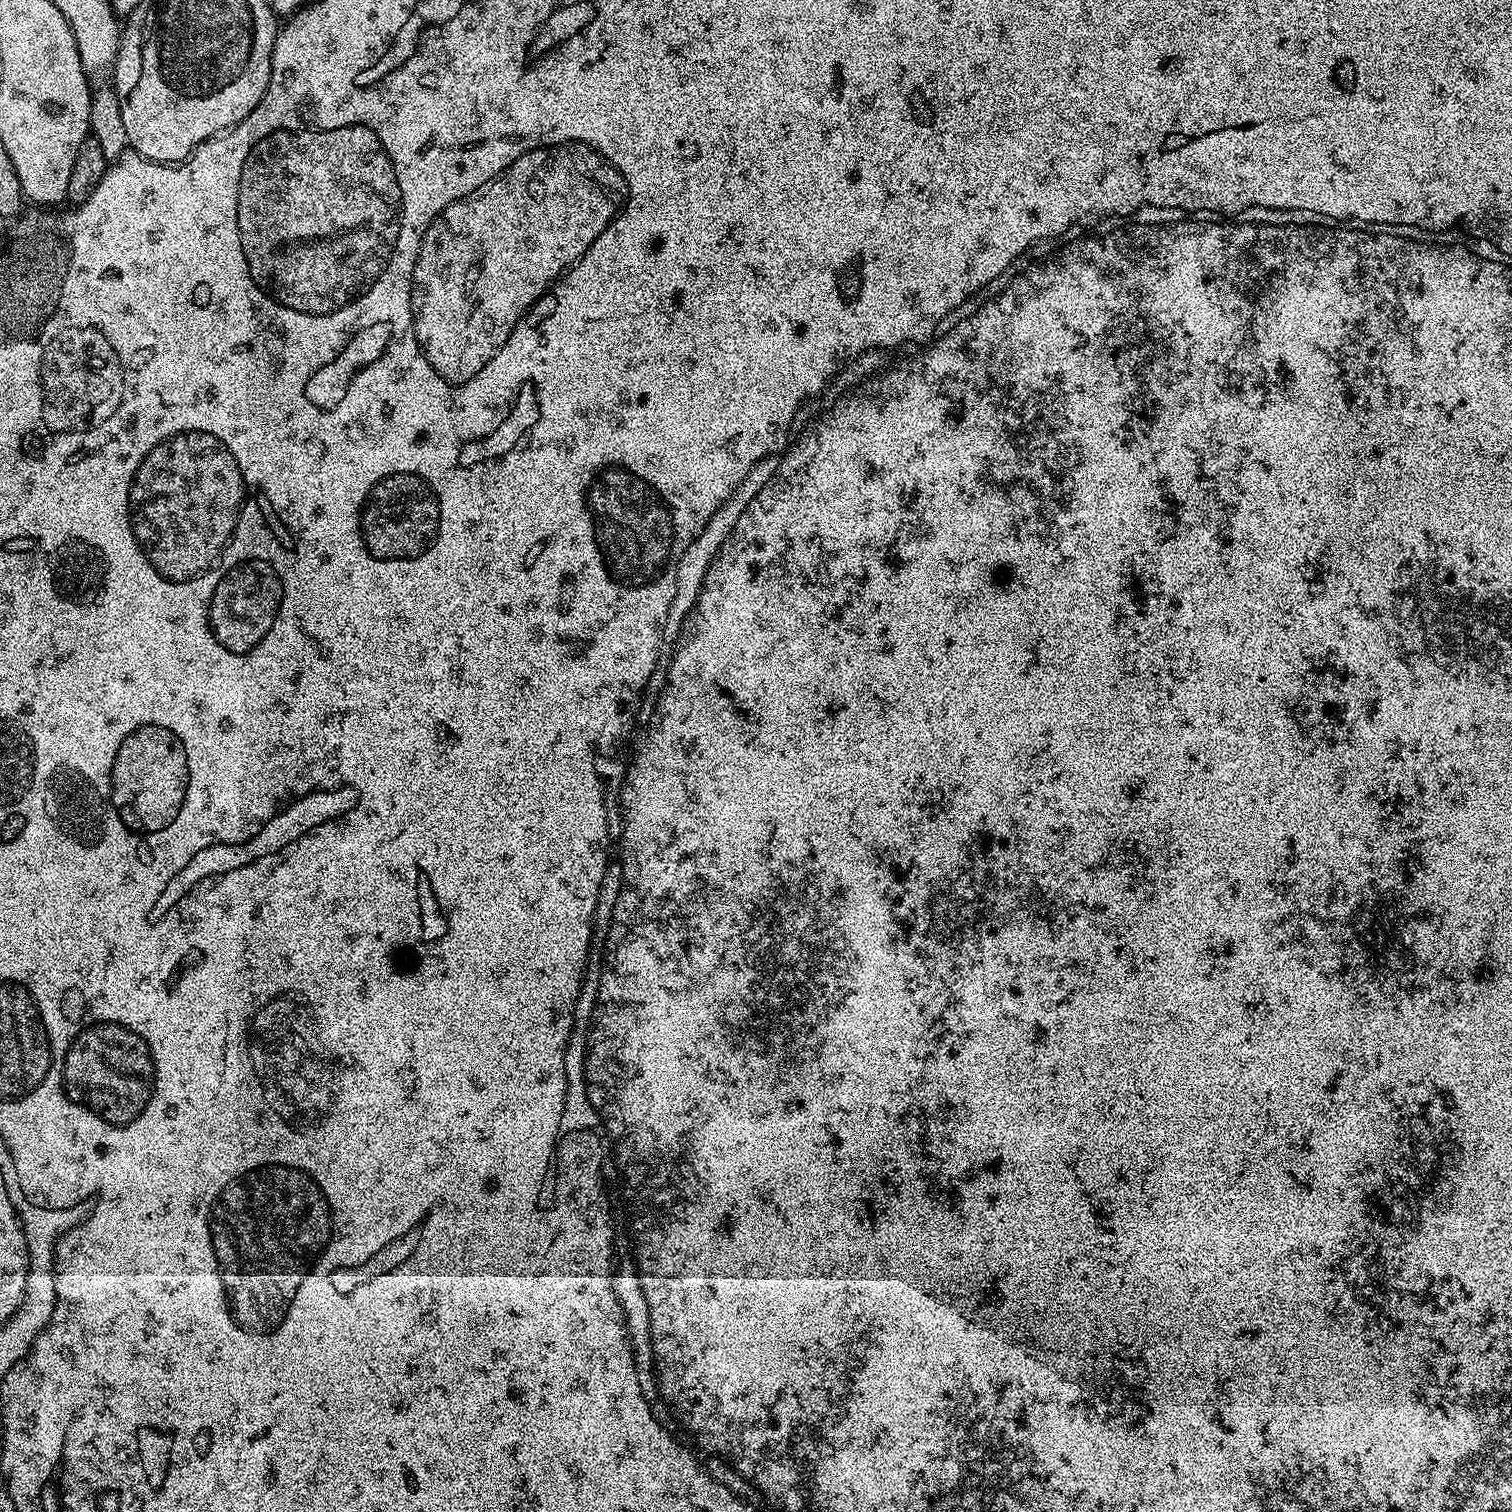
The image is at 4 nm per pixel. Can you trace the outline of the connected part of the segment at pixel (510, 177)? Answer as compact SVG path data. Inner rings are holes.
M557 144L551 148L536 148L532 152L522 154L507 168L501 172L495 180L484 184L476 192L471 192L468 196L463 196L458 202L446 206L436 221L429 226L424 235L424 241L420 244L420 253L414 266L412 275L412 321L408 323L408 328L412 328L412 340L416 340L416 352L420 355L420 360L428 364L428 373L436 376L444 388L452 392L460 392L460 388L468 388L475 380L480 380L484 376L484 360L492 356L492 348L508 336L508 328L512 328L512 323L518 322L527 314L529 308L576 263L586 254L586 250L606 230L606 226L621 211L626 199L626 185L622 174L613 164L609 164L596 149L588 144Z

